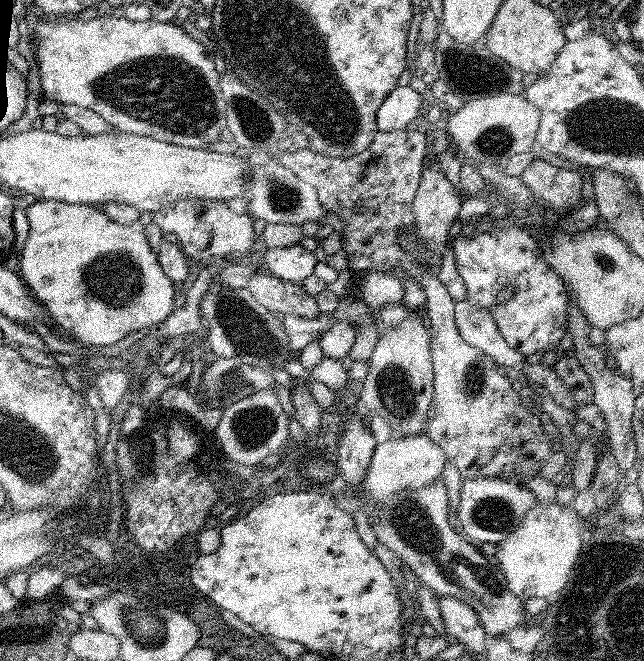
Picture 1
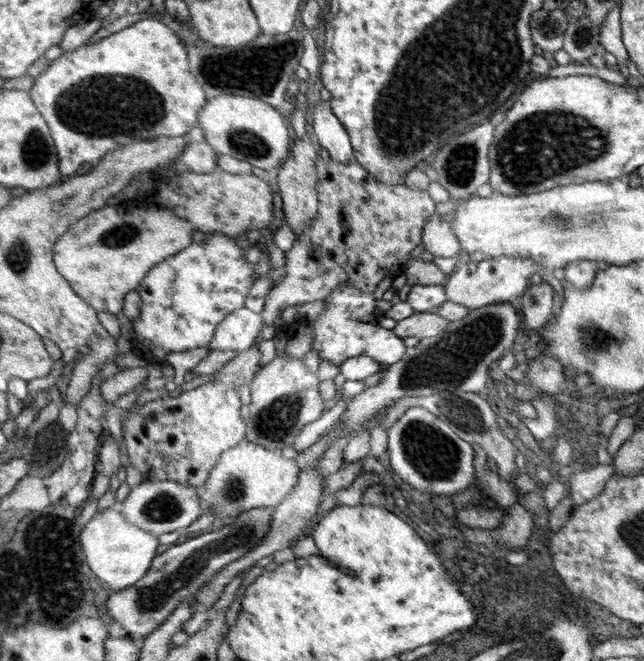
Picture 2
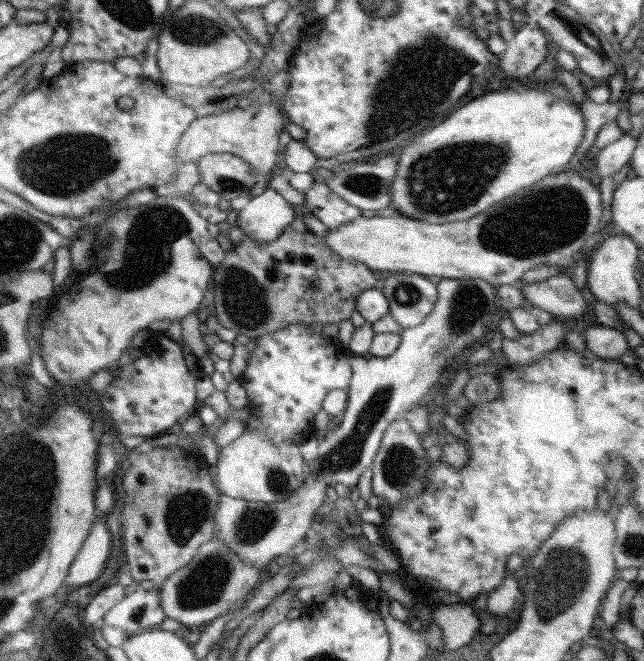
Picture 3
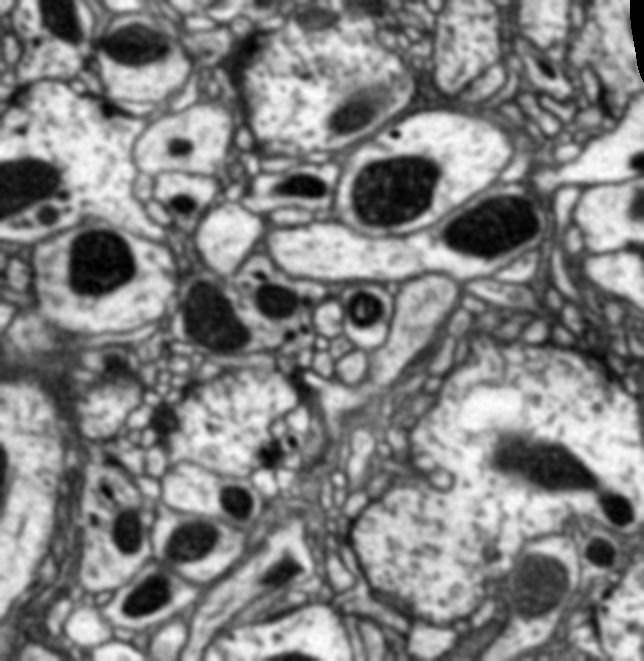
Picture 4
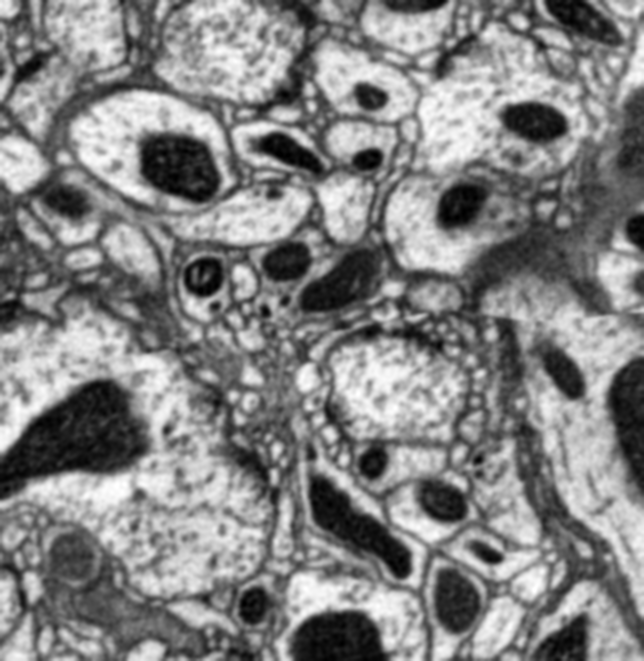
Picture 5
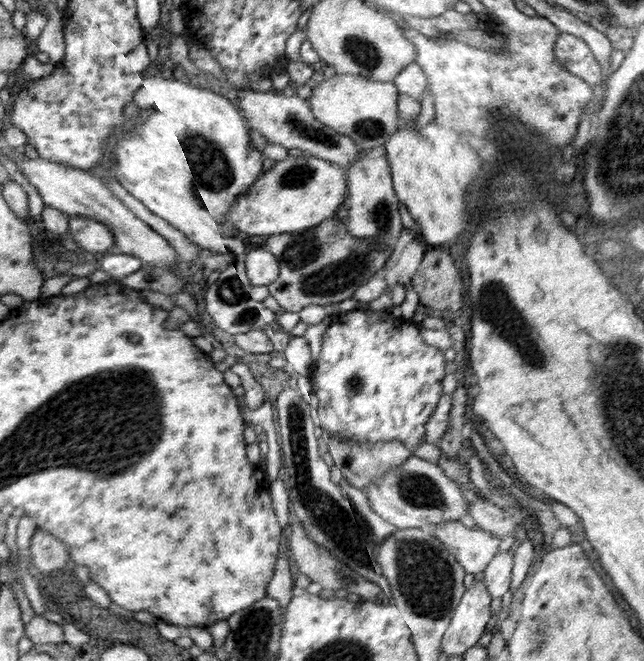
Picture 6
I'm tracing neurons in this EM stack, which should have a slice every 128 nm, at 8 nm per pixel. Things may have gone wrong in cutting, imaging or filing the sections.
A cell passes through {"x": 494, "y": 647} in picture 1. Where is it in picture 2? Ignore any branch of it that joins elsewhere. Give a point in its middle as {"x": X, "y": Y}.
{"x": 120, "y": 653}

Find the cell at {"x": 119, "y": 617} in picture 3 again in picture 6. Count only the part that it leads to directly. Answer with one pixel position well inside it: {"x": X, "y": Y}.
{"x": 497, "y": 575}

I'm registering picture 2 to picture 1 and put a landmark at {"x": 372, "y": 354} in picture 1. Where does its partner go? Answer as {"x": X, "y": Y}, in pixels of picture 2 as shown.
{"x": 325, "y": 365}

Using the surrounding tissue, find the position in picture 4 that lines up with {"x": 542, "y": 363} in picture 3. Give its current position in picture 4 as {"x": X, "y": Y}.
{"x": 495, "y": 369}

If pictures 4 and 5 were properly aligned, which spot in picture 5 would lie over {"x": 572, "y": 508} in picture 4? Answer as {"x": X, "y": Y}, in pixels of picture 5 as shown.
{"x": 38, "y": 485}

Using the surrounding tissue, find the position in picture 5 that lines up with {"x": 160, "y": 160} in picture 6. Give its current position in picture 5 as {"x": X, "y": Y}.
{"x": 133, "y": 145}

